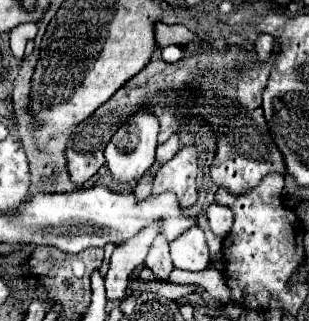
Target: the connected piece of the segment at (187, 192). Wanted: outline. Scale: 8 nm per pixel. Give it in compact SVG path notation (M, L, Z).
M182 147L174 159L170 159L166 165L158 169L154 177L152 195L172 191L176 193L180 207L190 209L198 201L196 175L198 175L198 151L196 147Z

